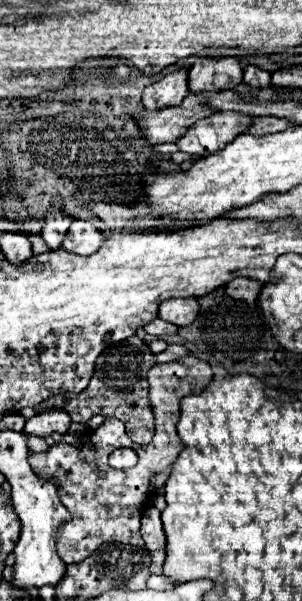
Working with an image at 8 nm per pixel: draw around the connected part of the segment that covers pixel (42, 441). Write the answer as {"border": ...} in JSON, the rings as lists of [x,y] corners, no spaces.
{"border":[[[26,434],[26,440],[28,440],[28,446],[30,446],[30,450],[32,452],[42,452],[42,450],[46,450],[46,448],[50,448],[50,444],[52,444],[52,440],[46,440],[46,438],[36,438],[36,436],[30,436],[30,434]]]}

